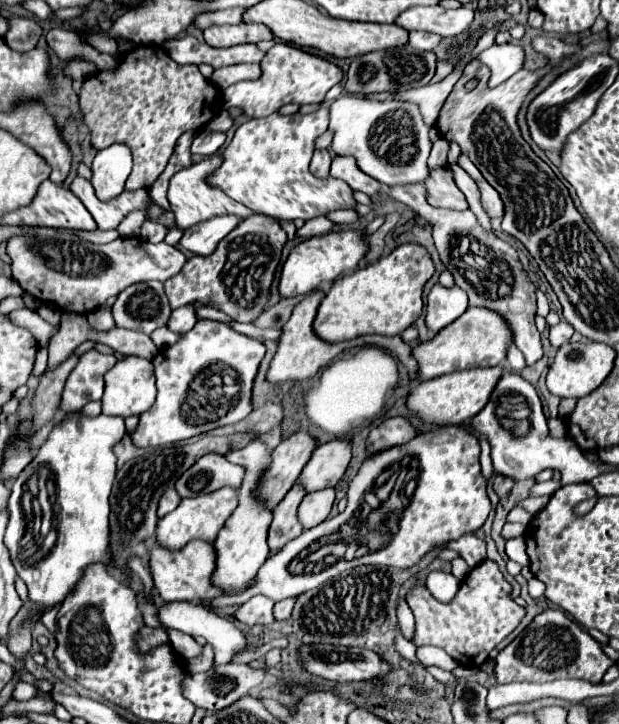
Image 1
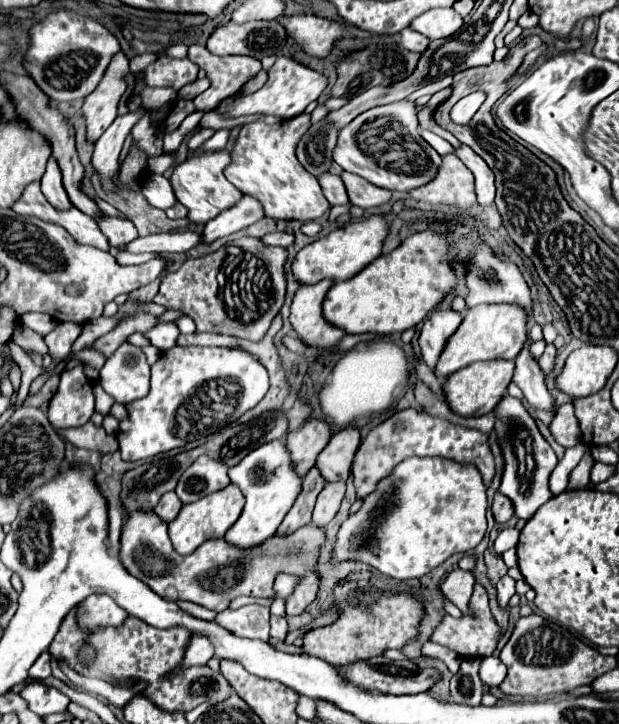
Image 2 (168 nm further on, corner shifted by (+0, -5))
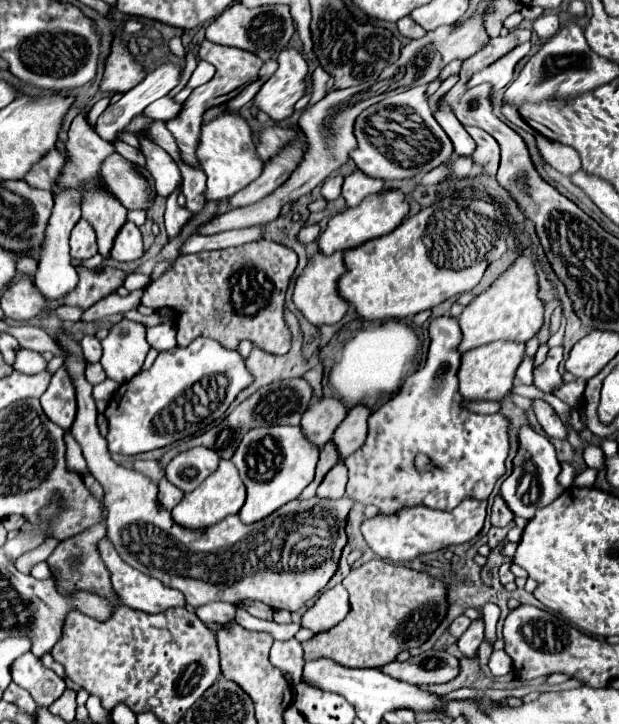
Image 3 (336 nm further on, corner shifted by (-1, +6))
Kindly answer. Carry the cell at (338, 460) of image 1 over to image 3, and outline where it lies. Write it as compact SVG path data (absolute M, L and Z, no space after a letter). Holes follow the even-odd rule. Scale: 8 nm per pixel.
M358 404L358 406L348 410L348 416L336 428L332 440L338 444L340 462L346 460L346 456L356 452L356 448L360 448L364 444L366 432L368 432L368 416L370 414L372 414L372 410L368 406Z

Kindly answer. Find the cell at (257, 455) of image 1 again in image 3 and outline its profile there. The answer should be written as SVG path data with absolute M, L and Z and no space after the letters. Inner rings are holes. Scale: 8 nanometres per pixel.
M268 426L250 430L238 444L232 462L246 484L248 498L240 510L244 524L258 522L270 516L286 502L298 498L302 490L312 482L318 462L318 448L300 430L300 426Z

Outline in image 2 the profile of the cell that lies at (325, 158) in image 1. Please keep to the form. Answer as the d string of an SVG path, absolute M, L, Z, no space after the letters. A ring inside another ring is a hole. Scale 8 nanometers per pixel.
M321 173L319 177L317 177L317 181L319 181L319 185L321 185L321 189L323 189L323 195L327 197L327 201L331 203L331 205L343 205L343 203L347 203L349 199L347 199L347 191L345 191L345 185L343 185L343 181L339 179L339 175L333 175L333 173Z

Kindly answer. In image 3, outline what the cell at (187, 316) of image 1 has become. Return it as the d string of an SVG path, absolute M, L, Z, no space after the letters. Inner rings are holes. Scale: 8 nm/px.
M160 322L152 328L148 328L148 344L158 352L172 350L176 346L174 324L172 322Z

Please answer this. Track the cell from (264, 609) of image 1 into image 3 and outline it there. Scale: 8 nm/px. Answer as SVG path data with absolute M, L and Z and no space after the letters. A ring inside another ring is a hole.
M208 602L208 604L196 608L196 616L204 624L210 624L210 622L218 622L218 624L232 622L234 620L234 612L236 612L236 606L234 604L224 604L224 602Z

